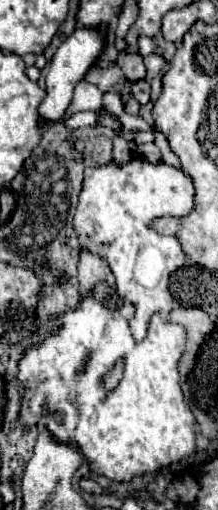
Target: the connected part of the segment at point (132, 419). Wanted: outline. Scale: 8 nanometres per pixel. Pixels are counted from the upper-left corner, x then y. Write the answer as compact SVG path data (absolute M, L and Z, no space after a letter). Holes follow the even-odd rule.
M101 281L93 291L91 295L87 297L81 297L79 299L79 305L71 311L65 311L63 315L59 315L59 327L55 327L43 341L39 341L37 345L31 345L31 347L25 347L23 351L23 357L19 359L19 381L25 385L25 405L21 407L21 425L25 431L37 427L39 431L41 429L47 429L49 435L61 443L61 445L73 445L75 449L79 449L79 453L87 459L89 463L89 473L93 477L105 477L109 481L133 481L135 477L147 477L147 475L155 475L159 469L163 467L169 467L181 459L187 459L195 453L195 437L197 437L197 429L199 429L199 423L191 411L191 407L185 403L185 397L183 397L183 389L179 385L179 359L183 357L185 353L185 341L187 341L187 331L185 327L177 325L177 323L171 323L167 319L163 319L159 313L155 313L149 321L149 327L147 327L147 337L137 343L131 335L131 327L129 327L129 321L133 319L135 315L135 305L131 303L117 303L115 309L109 309L107 305L107 299L117 295L117 291L113 287L109 287L109 283ZM123 359L125 361L125 367L123 367L123 377L119 381L119 385L113 389L113 391L107 391L105 389L105 375L113 371L113 367L117 365L117 361Z

